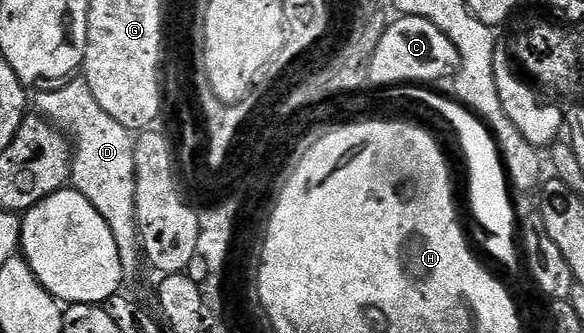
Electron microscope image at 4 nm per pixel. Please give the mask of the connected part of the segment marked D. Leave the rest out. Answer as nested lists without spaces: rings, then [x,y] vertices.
[[[72,78],[66,83],[59,85],[56,90],[51,88],[39,91],[34,104],[38,106],[37,111],[44,115],[51,123],[56,125],[65,135],[72,137],[73,160],[71,187],[79,191],[88,202],[100,212],[100,216],[106,220],[108,228],[116,240],[122,266],[122,279],[130,284],[134,281],[142,265],[142,249],[140,247],[139,232],[136,226],[136,167],[134,166],[134,154],[136,153],[135,139],[133,133],[128,128],[122,126],[120,122],[111,118],[94,98],[93,91],[83,78]]]

